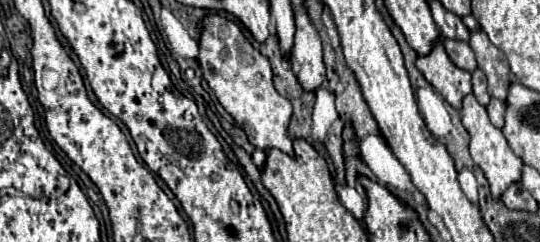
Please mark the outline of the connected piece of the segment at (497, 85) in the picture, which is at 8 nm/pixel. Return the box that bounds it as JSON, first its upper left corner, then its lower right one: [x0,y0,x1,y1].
[469,31,511,101]

